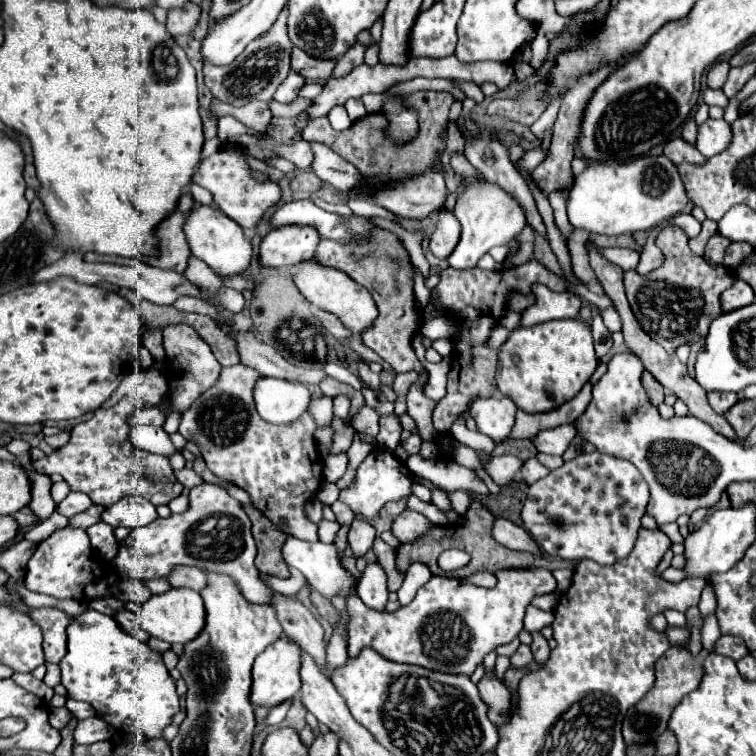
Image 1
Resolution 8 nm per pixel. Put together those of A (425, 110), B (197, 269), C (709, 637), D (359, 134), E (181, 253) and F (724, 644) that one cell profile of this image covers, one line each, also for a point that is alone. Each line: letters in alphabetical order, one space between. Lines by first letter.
A D
B
C
E
F

